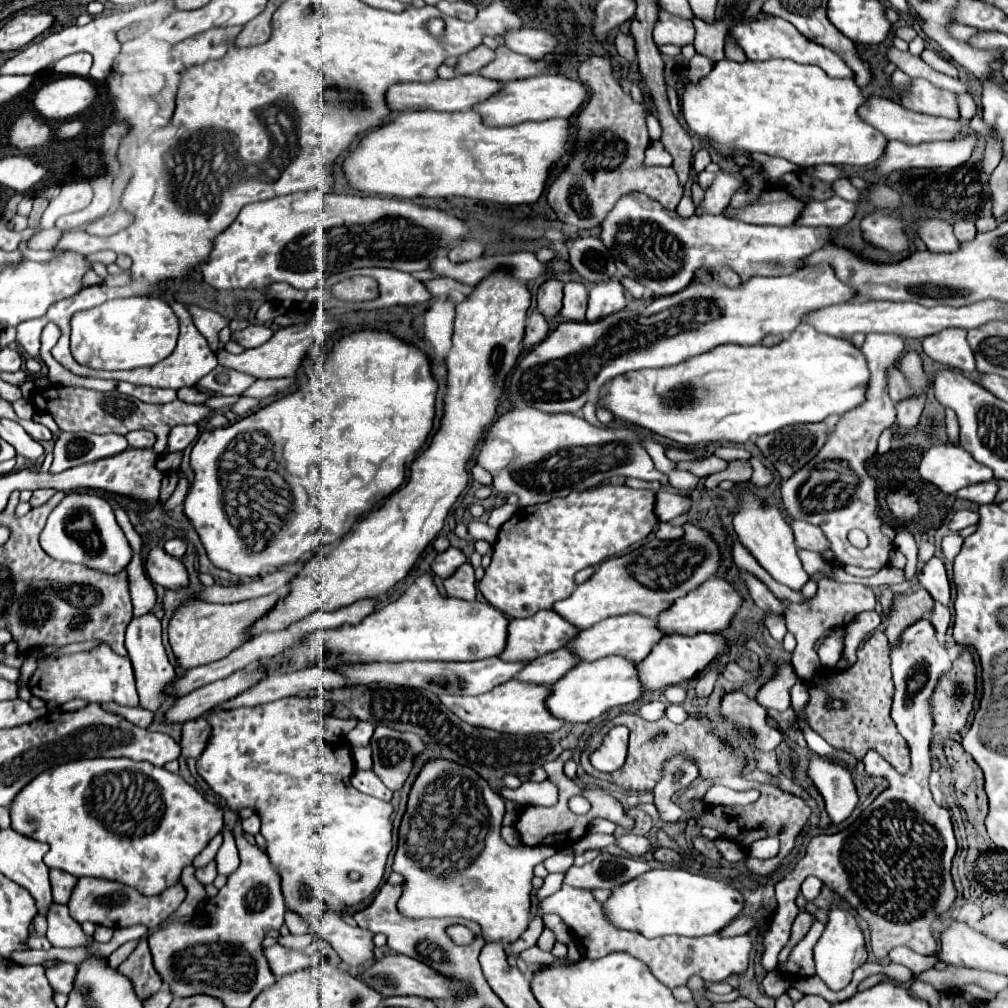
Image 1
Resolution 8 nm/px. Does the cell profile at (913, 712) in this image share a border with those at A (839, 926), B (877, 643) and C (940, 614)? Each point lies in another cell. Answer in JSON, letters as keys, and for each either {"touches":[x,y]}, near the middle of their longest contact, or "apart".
{"A":{"touches":[847,905]},"B":{"touches":[895,726]},"C":{"touches":[932,625]}}

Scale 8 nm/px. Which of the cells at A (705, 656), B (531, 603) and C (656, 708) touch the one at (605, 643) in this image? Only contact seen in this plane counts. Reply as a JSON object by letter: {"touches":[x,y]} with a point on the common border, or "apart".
{"A":{"touches":[652,650]},"B":"apart","C":"apart"}

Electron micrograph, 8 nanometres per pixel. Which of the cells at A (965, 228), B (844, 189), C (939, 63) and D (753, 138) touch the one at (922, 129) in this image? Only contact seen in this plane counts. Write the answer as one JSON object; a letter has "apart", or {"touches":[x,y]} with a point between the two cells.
{"A":"apart","B":"apart","C":"apart","D":{"touches":[869,123]}}

